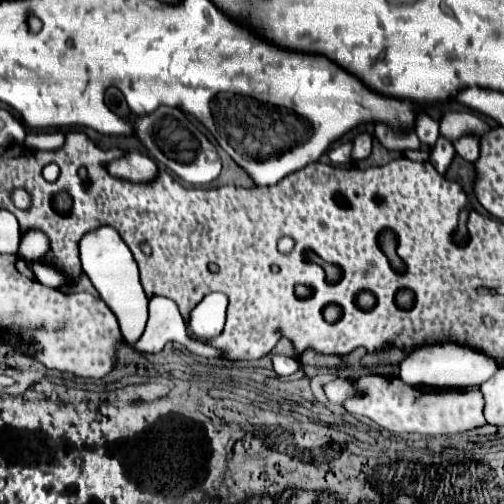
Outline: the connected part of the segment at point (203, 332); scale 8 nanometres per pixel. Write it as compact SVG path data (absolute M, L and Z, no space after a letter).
M223 292L207 294L193 310L187 322L189 332L199 342L211 342L223 332L225 326L225 310L227 310L227 296Z

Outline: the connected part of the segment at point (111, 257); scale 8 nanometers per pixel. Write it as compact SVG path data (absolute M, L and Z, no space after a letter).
M99 226L81 238L79 252L81 252L81 266L85 274L91 278L99 296L107 302L107 306L117 316L125 342L139 340L148 320L149 300L139 282L139 268L137 262L133 260L129 246L123 242L119 234L115 234L111 226Z

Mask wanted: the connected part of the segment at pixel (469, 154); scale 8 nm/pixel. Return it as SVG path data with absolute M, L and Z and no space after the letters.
M463 136L455 142L457 154L467 162L477 162L479 158L479 140L475 136Z

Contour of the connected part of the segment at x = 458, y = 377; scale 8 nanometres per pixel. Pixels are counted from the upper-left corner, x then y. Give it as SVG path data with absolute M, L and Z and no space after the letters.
M437 342L435 346L417 346L411 350L403 362L399 378L409 386L433 386L433 388L473 388L481 386L495 372L495 360L479 350L471 350L471 346L455 346L455 342Z

